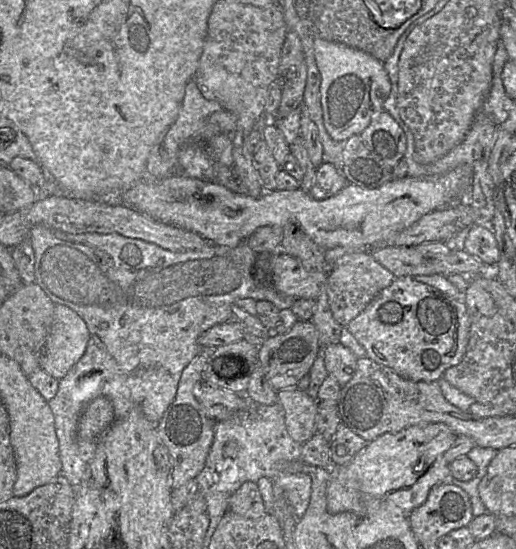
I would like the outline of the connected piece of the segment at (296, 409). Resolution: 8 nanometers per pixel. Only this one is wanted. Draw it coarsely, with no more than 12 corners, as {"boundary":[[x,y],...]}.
{"boundary":[[278,391],[286,429],[303,444],[317,433],[318,399]]}

